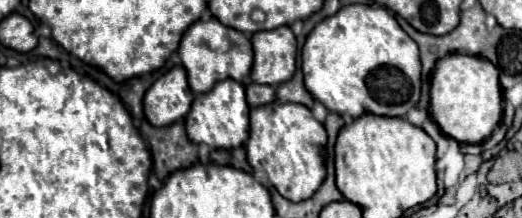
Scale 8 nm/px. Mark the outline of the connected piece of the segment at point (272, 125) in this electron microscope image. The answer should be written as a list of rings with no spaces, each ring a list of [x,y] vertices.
[[[273,100],[265,106],[251,108],[251,134],[245,144],[247,160],[253,170],[265,170],[269,182],[291,202],[311,198],[325,178],[323,148],[327,144],[325,126],[313,118],[303,104]]]

